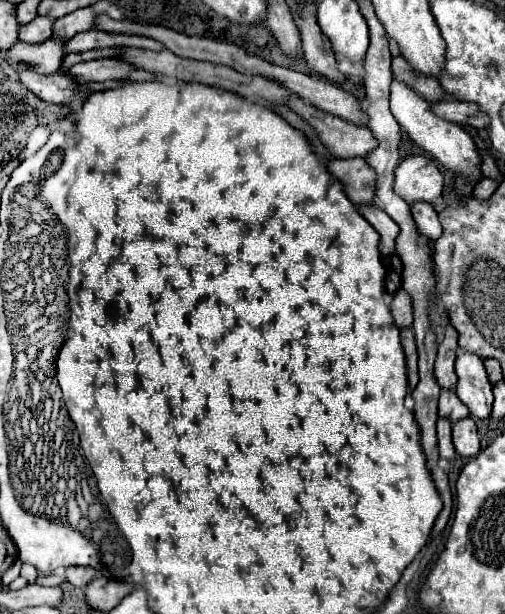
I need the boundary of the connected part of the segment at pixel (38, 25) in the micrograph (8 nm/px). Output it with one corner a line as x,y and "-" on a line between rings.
36,17
32,23
18,29
18,41
22,43
44,43
52,35
52,19

